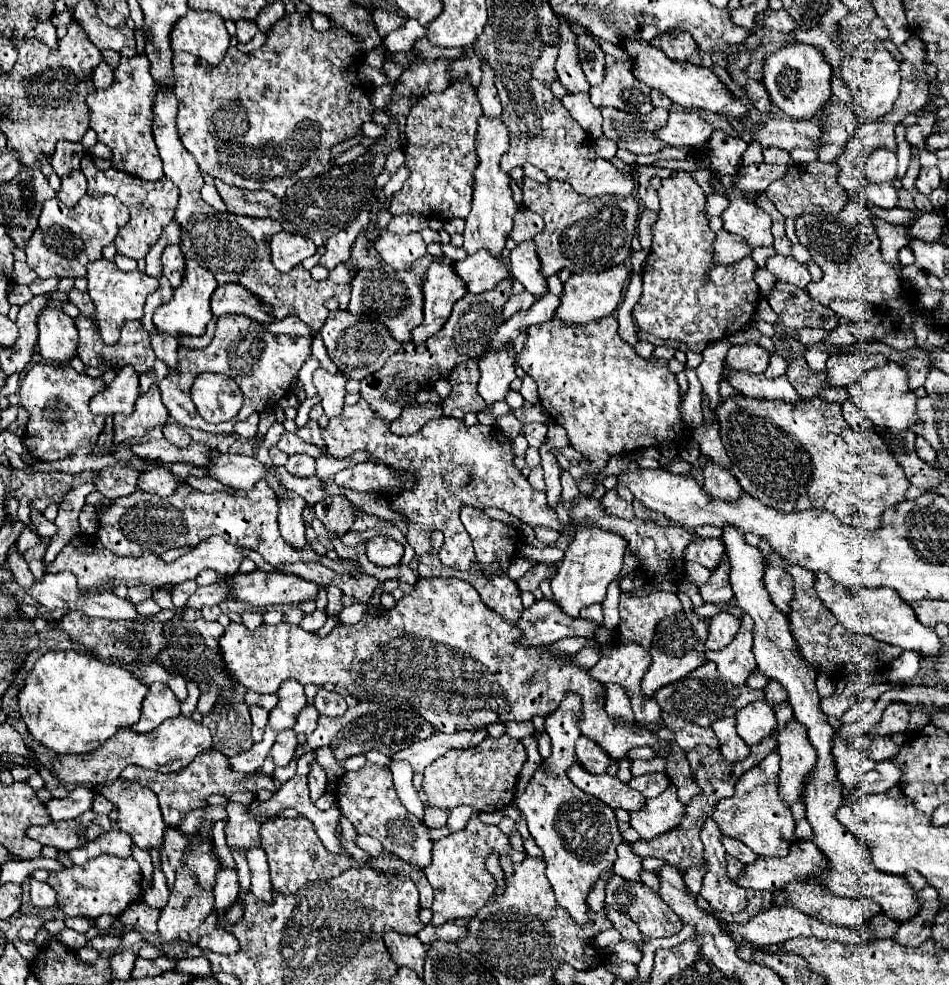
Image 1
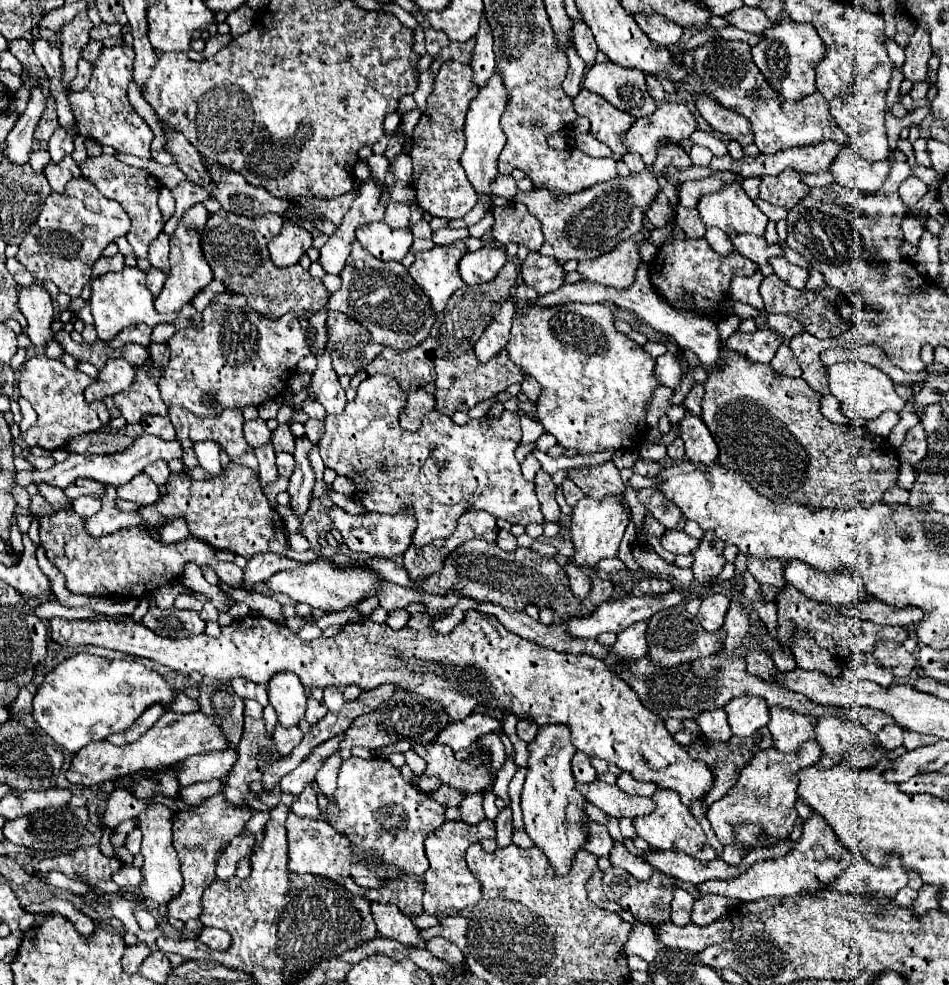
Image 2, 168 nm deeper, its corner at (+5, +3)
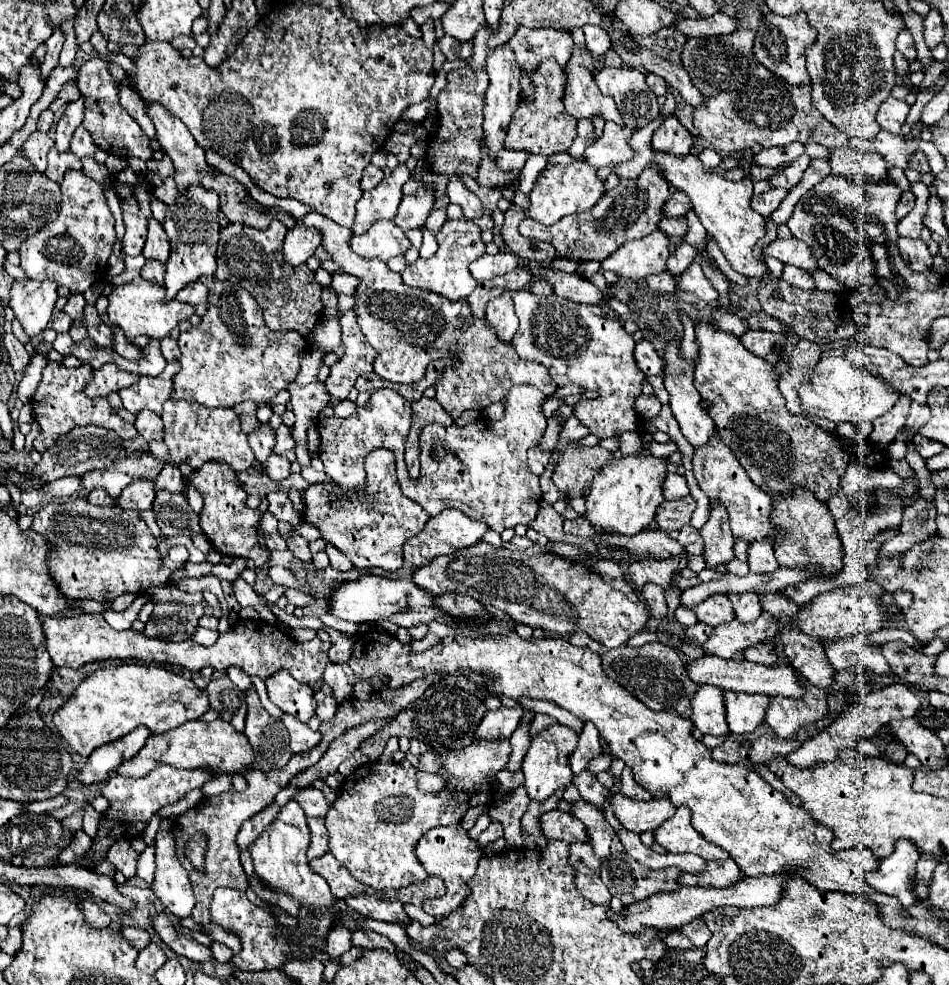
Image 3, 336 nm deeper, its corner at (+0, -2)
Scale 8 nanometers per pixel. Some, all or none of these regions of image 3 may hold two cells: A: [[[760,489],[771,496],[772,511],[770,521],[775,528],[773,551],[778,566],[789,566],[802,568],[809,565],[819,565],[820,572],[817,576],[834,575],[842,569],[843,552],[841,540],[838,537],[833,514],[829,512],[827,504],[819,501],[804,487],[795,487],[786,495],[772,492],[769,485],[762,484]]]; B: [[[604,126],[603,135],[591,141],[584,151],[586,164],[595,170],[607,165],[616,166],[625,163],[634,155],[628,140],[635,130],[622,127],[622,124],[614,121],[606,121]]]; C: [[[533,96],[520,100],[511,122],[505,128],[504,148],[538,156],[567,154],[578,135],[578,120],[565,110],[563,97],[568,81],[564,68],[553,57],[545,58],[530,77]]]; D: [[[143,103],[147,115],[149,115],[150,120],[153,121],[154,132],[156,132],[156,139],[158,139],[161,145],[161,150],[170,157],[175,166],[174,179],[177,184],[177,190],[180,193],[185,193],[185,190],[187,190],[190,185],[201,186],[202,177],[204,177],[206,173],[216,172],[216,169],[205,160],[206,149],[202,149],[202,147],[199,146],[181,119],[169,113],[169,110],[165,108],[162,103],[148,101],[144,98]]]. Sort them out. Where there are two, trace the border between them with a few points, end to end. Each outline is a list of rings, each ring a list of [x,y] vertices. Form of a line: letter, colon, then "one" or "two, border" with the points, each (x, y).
A: one
B: one
C: one
D: one

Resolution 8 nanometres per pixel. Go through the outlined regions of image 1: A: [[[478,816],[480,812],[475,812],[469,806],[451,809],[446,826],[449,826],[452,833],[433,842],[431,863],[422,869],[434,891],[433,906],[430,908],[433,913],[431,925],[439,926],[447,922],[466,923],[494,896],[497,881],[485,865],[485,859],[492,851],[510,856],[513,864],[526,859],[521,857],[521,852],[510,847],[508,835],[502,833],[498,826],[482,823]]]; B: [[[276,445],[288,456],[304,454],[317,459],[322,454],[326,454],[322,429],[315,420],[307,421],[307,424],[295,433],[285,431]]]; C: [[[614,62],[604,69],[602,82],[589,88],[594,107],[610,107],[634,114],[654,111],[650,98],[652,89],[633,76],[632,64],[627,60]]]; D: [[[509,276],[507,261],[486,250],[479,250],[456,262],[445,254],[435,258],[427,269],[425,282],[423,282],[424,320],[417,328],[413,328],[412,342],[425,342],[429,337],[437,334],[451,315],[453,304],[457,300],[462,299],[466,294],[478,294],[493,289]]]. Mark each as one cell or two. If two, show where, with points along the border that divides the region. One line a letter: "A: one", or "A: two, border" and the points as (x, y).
A: two, border (477, 817), (472, 817), (461, 829), (452, 832)
B: two, border (297, 432), (301, 438), (318, 446), (322, 453)
C: one
D: two, border (454, 262), (453, 269), (466, 286), (468, 293)

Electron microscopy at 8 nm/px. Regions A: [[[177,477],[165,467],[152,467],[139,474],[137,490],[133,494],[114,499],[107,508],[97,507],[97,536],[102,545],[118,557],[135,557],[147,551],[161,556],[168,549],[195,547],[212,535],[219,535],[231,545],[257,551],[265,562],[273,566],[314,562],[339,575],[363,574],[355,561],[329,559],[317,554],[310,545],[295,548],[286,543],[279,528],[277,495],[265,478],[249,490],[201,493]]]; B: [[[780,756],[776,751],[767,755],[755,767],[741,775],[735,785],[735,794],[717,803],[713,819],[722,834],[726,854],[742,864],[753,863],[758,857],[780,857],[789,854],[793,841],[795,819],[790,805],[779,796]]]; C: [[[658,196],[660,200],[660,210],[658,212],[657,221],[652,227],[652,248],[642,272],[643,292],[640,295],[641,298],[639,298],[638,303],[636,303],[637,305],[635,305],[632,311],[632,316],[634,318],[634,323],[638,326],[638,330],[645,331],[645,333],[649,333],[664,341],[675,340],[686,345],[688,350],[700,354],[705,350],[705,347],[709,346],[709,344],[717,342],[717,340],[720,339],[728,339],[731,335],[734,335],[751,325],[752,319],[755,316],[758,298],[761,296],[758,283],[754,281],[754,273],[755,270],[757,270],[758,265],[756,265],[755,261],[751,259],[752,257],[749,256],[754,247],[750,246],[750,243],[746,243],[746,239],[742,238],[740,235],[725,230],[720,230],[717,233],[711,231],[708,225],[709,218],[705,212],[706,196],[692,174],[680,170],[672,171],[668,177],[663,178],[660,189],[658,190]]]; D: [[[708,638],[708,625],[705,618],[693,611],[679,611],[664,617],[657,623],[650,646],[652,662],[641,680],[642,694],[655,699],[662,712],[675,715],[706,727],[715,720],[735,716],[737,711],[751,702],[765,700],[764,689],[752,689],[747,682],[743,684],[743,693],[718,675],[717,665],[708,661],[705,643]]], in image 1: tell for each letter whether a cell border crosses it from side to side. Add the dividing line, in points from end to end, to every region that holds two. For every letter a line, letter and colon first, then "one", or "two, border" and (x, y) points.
A: two, border (182, 482), (167, 496), (147, 493), (140, 489), (137, 490)
B: two, border (722, 836), (739, 840), (758, 856)
C: two, border (716, 233), (713, 240), (713, 259), (716, 262), (730, 263), (747, 256), (749, 257)
D: two, border (707, 661), (691, 670), (684, 677), (662, 686), (652, 697)

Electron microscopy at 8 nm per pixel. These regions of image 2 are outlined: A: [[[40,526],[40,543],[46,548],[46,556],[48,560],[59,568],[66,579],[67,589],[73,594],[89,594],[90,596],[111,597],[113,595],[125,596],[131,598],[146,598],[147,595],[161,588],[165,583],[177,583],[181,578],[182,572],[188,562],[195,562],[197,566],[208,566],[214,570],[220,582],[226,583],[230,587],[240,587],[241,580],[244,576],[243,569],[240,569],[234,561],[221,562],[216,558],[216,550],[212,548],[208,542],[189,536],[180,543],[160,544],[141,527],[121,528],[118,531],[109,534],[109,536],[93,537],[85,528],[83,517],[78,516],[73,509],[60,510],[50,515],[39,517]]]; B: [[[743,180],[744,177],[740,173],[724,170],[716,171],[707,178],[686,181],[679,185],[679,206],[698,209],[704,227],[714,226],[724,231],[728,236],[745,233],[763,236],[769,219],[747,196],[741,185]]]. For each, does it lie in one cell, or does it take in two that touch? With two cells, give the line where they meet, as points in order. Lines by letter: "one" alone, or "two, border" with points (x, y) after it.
A: one
B: two, border (740, 183), (728, 183), (718, 191), (704, 195), (697, 202), (696, 207)

